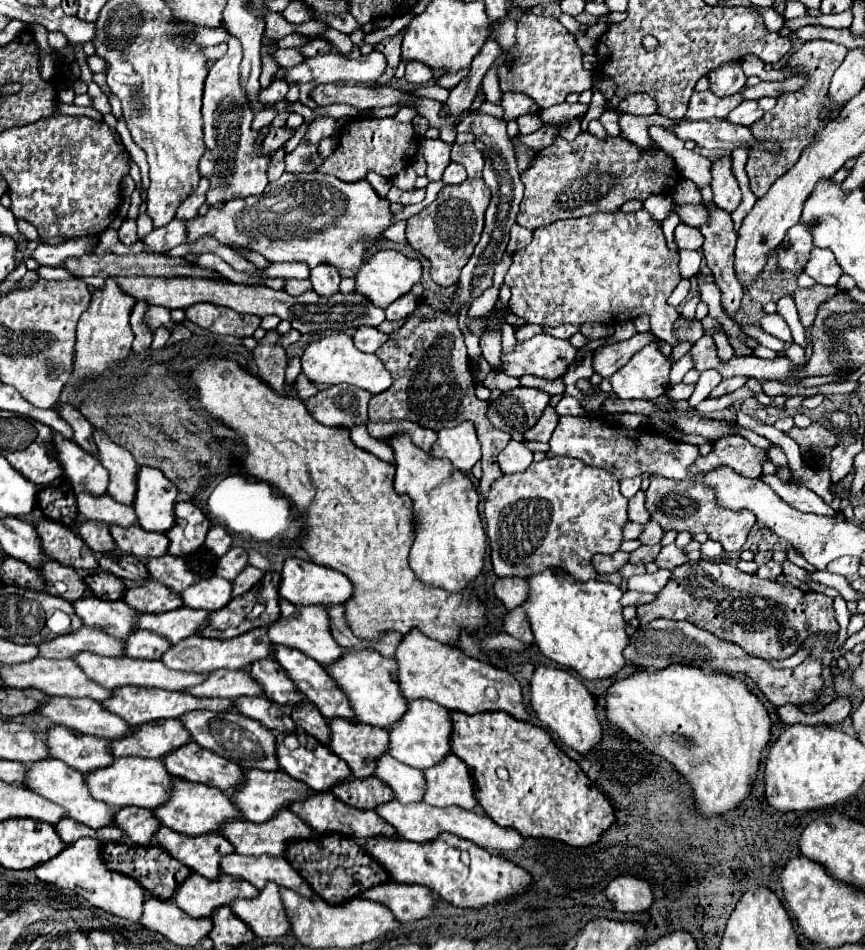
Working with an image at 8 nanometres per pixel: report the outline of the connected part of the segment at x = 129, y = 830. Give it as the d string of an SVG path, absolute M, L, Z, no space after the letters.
M124 807L122 811L118 811L116 825L136 845L150 845L156 831L160 829L160 821L152 813L152 809L140 809L140 807Z

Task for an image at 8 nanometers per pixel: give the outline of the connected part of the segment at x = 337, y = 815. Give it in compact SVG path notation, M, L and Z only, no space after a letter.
M314 793L312 797L308 797L302 803L292 803L290 809L304 821L308 823L308 827L312 827L312 831L316 831L316 835L328 835L328 833L340 833L340 835L348 835L348 837L358 837L358 839L370 839L372 835L384 835L384 837L392 837L396 835L396 829L388 823L384 823L384 819L380 819L380 815L376 815L376 811L362 811L362 809L352 809L346 803L342 803L340 799L334 797L334 793Z

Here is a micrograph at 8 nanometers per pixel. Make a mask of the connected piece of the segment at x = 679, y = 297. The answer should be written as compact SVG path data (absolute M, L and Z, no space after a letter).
M681 279L676 289L674 289L672 294L668 298L667 303L669 305L677 307L686 299L689 292L690 292L690 281L688 279Z

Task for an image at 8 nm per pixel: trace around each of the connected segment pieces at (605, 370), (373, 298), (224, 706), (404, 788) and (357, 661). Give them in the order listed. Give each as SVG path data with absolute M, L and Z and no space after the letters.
M638 333L628 341L620 341L620 343L612 343L612 345L604 345L596 349L592 357L594 373L598 373L602 379L608 379L610 375L614 375L614 371L624 367L628 359L652 339L654 339L652 333Z
M380 249L368 255L368 259L362 263L362 267L356 271L356 287L354 291L364 295L372 305L386 309L392 301L402 297L412 289L414 283L418 283L422 277L422 267L418 261L408 259L404 253L394 249Z
M130 685L116 689L114 695L108 701L104 701L102 705L108 711L126 719L132 727L152 723L152 721L160 721L160 719L178 719L184 713L196 711L196 709L210 709L210 711L216 711L216 713L236 709L232 699L198 699L198 697L192 697L190 693L172 693L172 691L164 691L164 689L146 689L146 687L130 687Z
M382 755L378 759L378 767L374 773L378 779L388 783L400 803L416 803L424 797L424 775L420 769L408 767L390 755Z
M346 651L344 659L332 663L330 667L326 667L326 671L348 695L360 723L388 729L392 727L392 723L396 723L396 719L400 719L400 715L404 715L404 711L408 711L408 701L396 683L398 663L394 659L386 659L376 651L360 651L360 653Z

